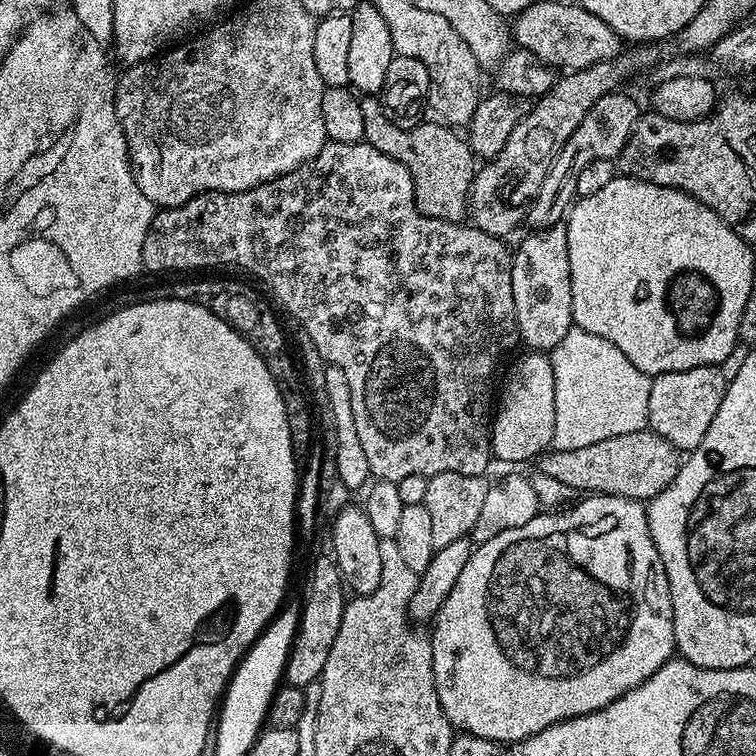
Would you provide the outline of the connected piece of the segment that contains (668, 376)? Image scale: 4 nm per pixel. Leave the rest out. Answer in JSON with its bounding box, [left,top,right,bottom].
[647,364,726,453]

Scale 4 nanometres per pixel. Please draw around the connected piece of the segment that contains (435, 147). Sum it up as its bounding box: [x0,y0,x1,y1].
[361,98,474,224]

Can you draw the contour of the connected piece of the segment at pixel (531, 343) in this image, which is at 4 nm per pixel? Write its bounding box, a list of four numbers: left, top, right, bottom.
[512,227,574,353]

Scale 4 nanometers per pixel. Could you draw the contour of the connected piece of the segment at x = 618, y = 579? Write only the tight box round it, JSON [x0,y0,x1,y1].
[430,496,676,742]

